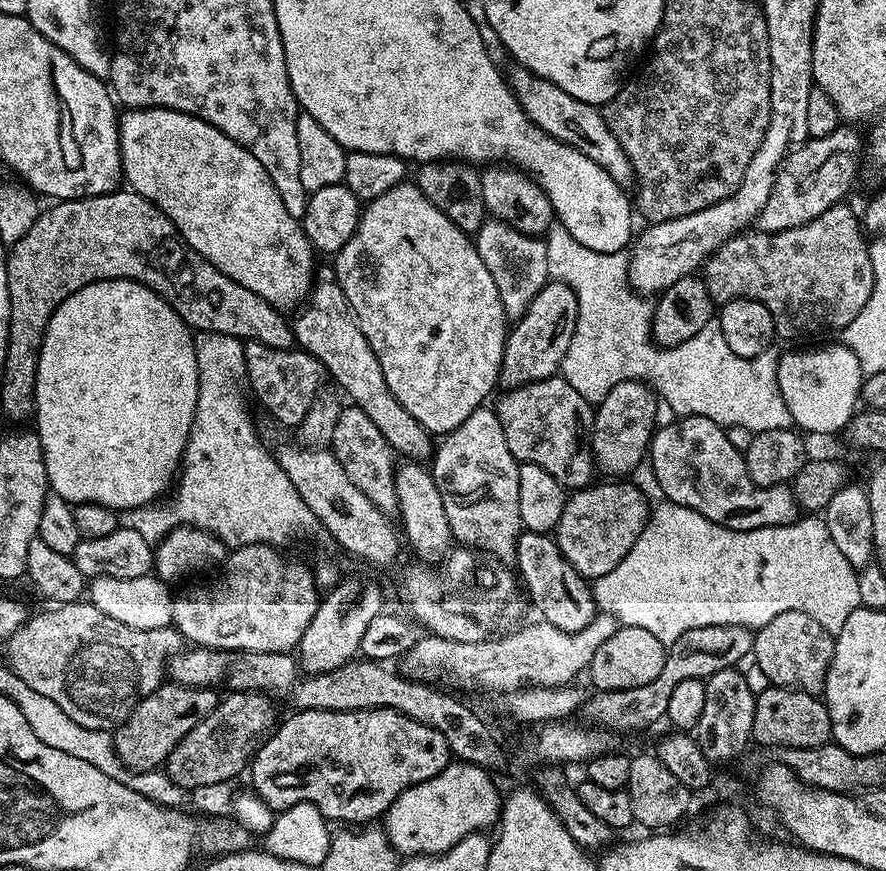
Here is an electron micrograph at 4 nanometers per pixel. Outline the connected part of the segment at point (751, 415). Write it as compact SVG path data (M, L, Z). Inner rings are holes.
M559 222L553 223L548 229L544 245L549 277L557 284L570 286L578 298L574 338L570 338L570 350L566 350L562 358L559 375L563 376L566 382L570 382L570 386L574 386L574 390L578 390L578 394L582 394L582 398L586 398L589 404L600 404L602 398L606 398L606 394L610 394L610 390L618 386L618 382L643 380L663 403L664 400L668 403L669 410L676 412L672 414L677 417L710 418L725 430L745 428L748 434L793 427L790 410L778 390L778 356L775 351L763 352L749 360L738 358L738 354L734 354L734 350L726 346L726 338L722 338L722 330L716 322L698 330L694 338L682 342L676 348L662 348L652 339L653 301L635 291L628 282L627 251L590 250L590 246L582 246L582 242L578 242L578 238L574 238L574 234L570 234L570 230L566 230L566 226Z

